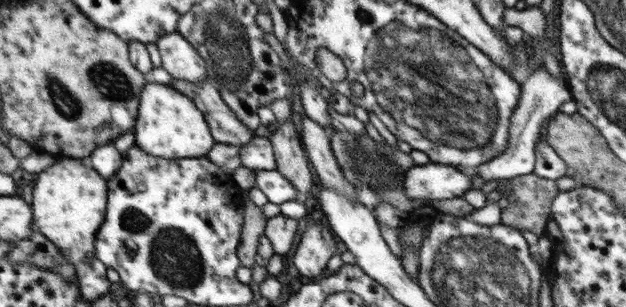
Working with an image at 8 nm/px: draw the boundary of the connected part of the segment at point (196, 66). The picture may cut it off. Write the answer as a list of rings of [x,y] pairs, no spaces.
[[[177,30],[161,36],[156,46],[161,56],[161,67],[175,80],[193,84],[207,81],[205,60]]]

